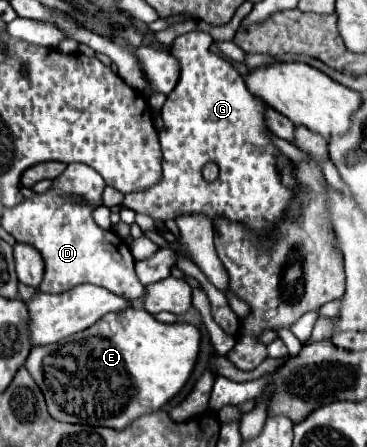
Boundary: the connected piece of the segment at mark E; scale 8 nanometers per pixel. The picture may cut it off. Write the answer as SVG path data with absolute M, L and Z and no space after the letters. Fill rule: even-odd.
M128 308L118 314L106 314L88 330L72 334L72 338L64 338L64 342L54 342L52 346L36 346L24 366L44 392L48 412L56 420L124 430L138 416L162 410L162 406L186 386L200 354L200 340L202 334L194 324L162 324L146 310Z

